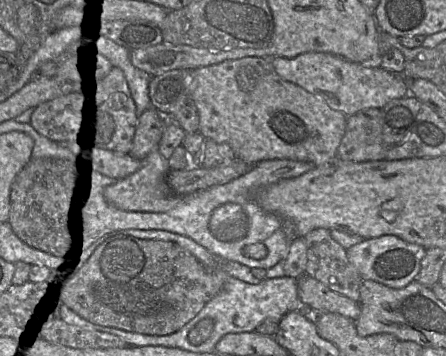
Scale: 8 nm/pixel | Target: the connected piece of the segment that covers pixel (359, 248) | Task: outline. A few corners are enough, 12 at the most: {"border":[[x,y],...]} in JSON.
{"border":[[395,235],[362,240],[347,256],[362,279],[401,289],[426,249]]}

